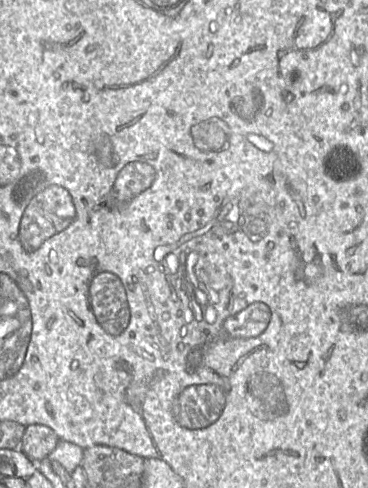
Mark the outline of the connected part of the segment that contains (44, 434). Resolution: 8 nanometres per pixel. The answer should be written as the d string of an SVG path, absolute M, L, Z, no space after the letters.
M41 424L28 425L19 450L31 461L39 462L55 449L59 441L60 438L50 427Z

